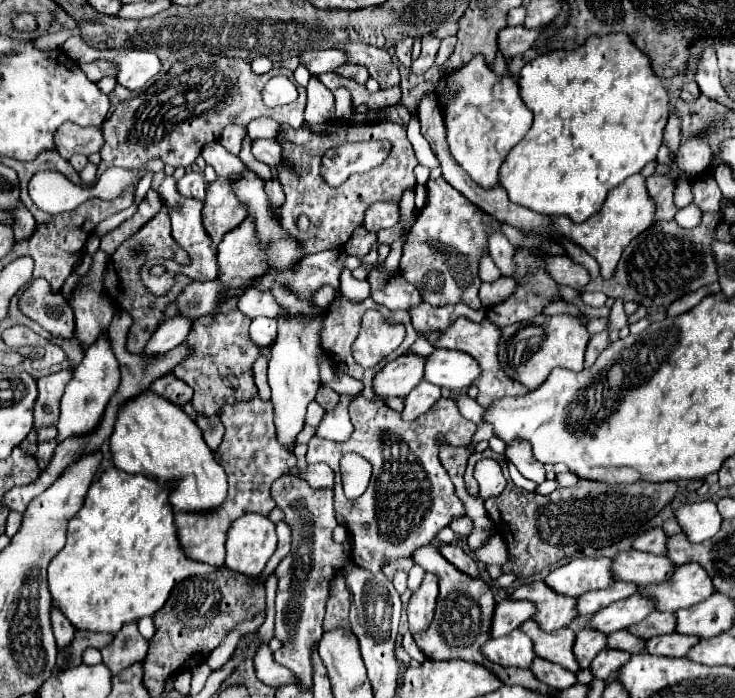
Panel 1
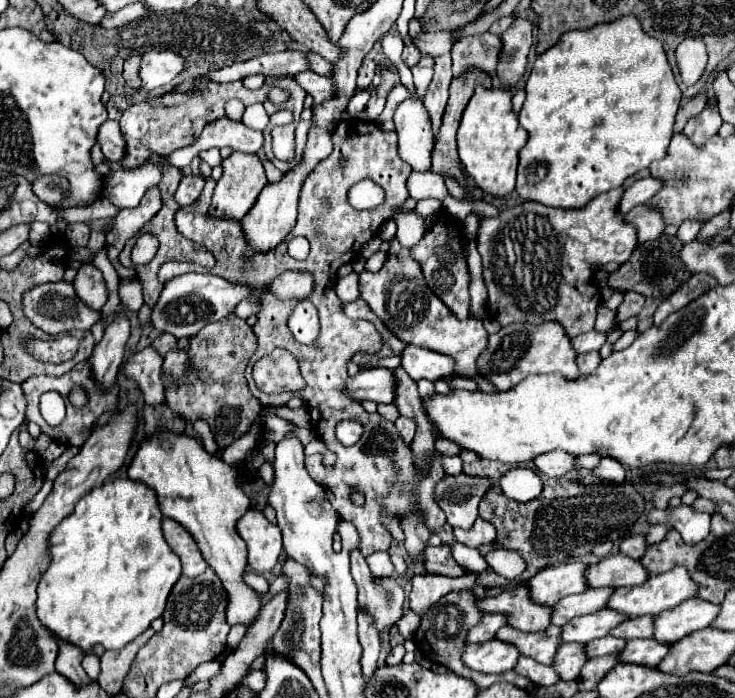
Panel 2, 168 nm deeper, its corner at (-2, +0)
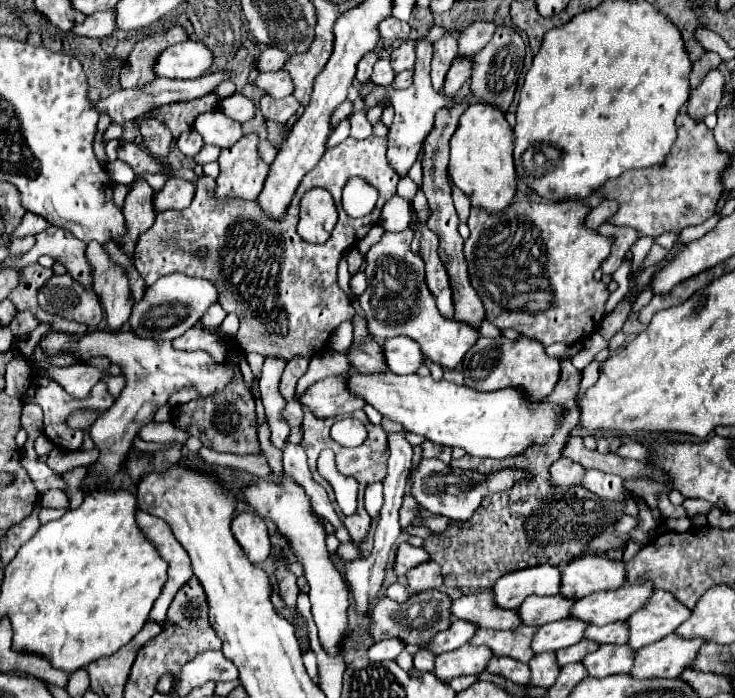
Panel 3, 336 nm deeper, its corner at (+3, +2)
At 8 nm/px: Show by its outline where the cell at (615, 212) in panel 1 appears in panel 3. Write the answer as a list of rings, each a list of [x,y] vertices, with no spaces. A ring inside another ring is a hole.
[[[514,201],[498,213],[488,213],[482,207],[472,207],[468,227],[470,237],[464,243],[472,287],[478,291],[486,319],[500,331],[514,329],[526,337],[538,337],[546,347],[556,341],[576,343],[596,331],[602,321],[608,289],[594,279],[594,271],[610,255],[614,237],[604,237],[596,229],[586,227],[590,207],[578,201],[566,203],[536,203]]]

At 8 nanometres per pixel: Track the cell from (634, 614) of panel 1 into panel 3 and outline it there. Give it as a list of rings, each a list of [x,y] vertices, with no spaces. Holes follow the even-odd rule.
[[[566,617],[566,619],[552,621],[548,625],[542,625],[534,635],[532,649],[534,653],[544,653],[544,651],[558,651],[562,647],[576,645],[578,641],[584,639],[586,627],[588,623],[576,617]]]

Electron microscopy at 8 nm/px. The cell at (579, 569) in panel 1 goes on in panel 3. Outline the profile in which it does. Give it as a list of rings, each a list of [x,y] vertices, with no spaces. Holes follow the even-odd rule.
[[[536,565],[530,569],[520,569],[518,573],[510,573],[500,577],[492,591],[496,595],[496,605],[504,607],[504,609],[518,609],[522,605],[522,601],[530,595],[558,595],[560,593],[560,585],[562,585],[562,573],[560,567],[556,565]]]

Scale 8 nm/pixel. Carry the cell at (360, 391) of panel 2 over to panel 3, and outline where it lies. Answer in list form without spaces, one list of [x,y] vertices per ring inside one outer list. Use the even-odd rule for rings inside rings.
[[[348,375],[324,377],[306,389],[300,403],[306,405],[316,417],[350,415],[356,409],[362,409],[366,401],[362,401],[360,395],[354,397],[354,393],[350,393],[350,387],[346,383]]]

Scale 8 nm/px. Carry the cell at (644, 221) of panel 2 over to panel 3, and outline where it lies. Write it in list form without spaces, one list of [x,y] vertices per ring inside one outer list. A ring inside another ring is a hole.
[[[604,223],[598,227],[598,233],[602,235],[610,235],[616,239],[614,247],[612,247],[612,253],[610,257],[602,263],[602,273],[614,273],[622,261],[624,261],[624,255],[632,249],[632,245],[638,241],[638,231],[632,229],[632,227],[618,227],[618,225],[612,225],[612,223]]]

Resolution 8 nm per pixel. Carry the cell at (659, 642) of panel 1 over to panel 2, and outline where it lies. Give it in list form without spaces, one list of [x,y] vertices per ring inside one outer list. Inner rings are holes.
[[[631,639],[627,647],[617,655],[619,663],[635,663],[643,667],[657,667],[657,663],[665,657],[669,645],[657,643],[655,639]]]

